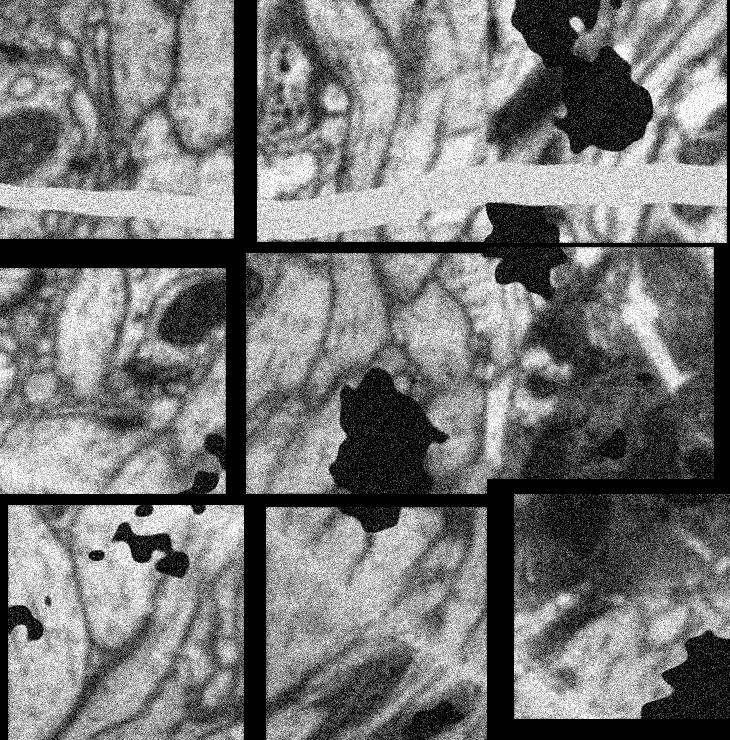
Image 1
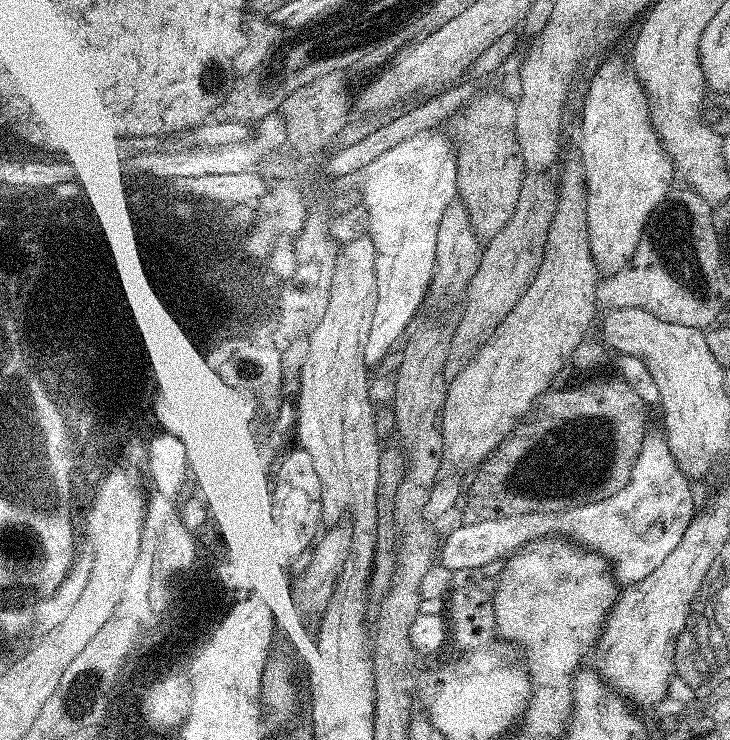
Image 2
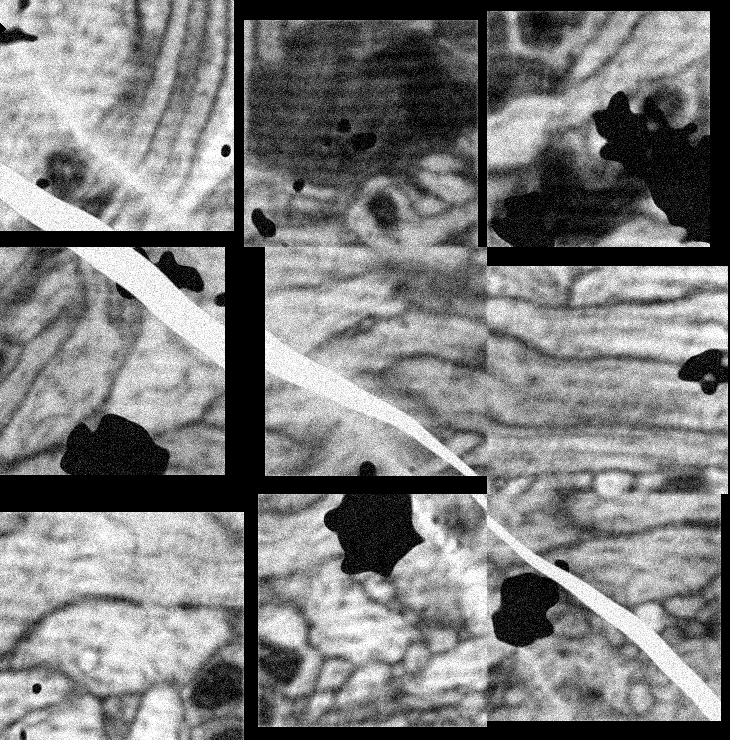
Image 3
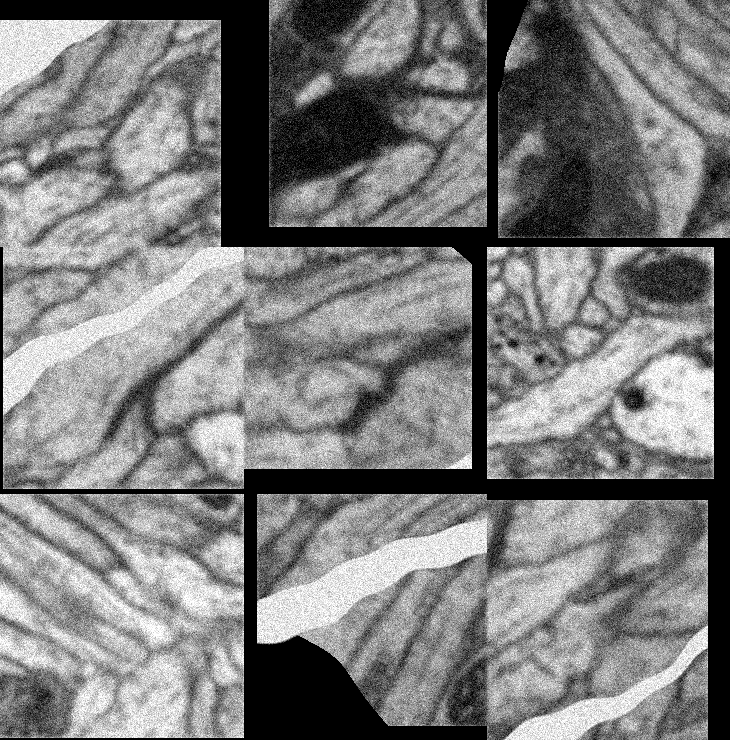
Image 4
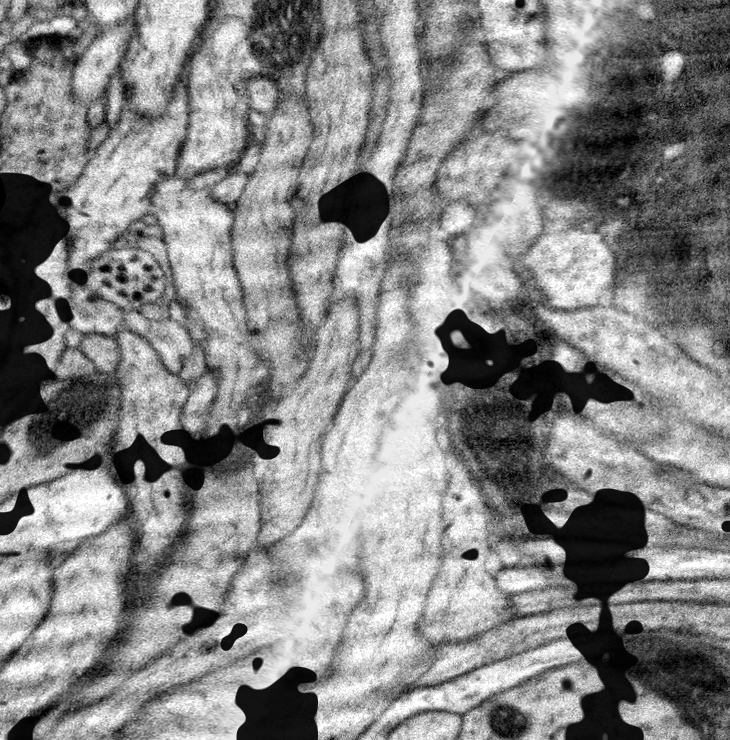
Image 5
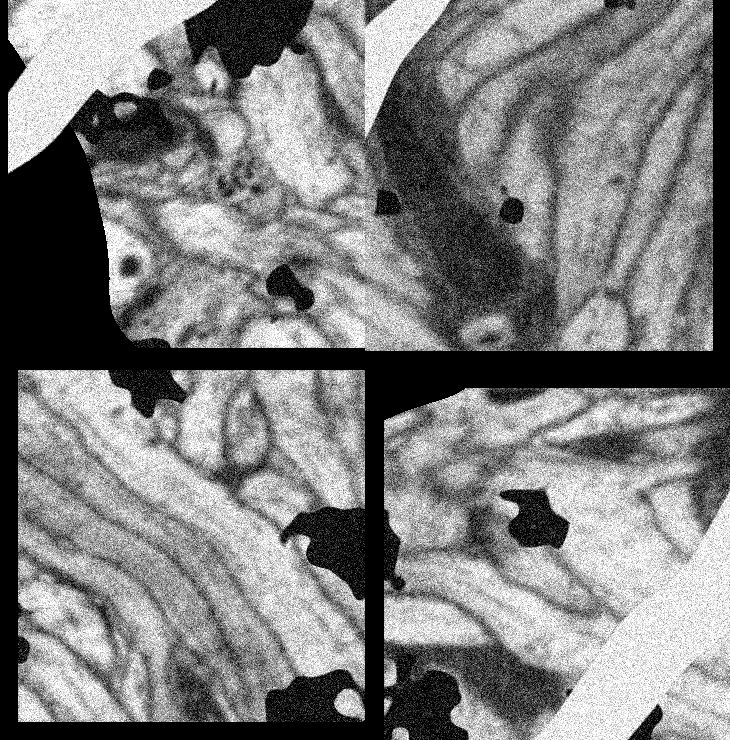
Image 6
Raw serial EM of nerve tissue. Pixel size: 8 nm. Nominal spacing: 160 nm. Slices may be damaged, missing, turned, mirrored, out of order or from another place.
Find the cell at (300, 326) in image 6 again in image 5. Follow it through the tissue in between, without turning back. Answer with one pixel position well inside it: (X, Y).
(99, 61)

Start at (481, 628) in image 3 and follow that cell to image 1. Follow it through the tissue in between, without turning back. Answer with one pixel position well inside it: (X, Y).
(168, 181)

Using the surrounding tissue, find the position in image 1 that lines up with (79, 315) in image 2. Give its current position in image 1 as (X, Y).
(628, 413)

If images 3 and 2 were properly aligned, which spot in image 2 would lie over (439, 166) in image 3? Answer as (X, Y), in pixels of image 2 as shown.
(146, 431)

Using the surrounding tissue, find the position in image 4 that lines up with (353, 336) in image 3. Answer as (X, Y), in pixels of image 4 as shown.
(604, 596)

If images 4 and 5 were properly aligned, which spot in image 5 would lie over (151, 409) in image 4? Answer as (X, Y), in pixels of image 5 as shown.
(146, 503)

